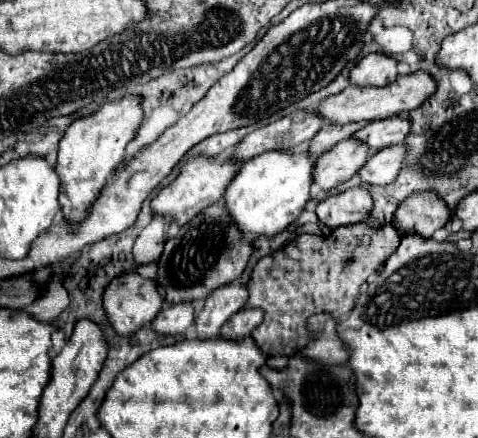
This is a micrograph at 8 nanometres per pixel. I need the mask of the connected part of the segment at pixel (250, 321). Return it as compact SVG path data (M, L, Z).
M241 310L233 314L231 320L227 320L227 324L223 324L221 336L225 340L243 340L257 328L261 320L263 320L263 314L259 310Z

